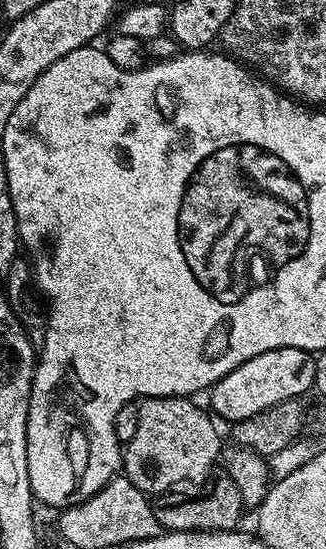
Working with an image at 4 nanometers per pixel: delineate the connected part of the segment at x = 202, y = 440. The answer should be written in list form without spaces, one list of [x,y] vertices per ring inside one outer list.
[[[187,396],[145,398],[138,407],[137,433],[133,440],[126,442],[121,454],[121,470],[125,477],[148,496],[167,494],[182,482],[206,483],[216,469],[215,461],[221,458],[216,419]]]

